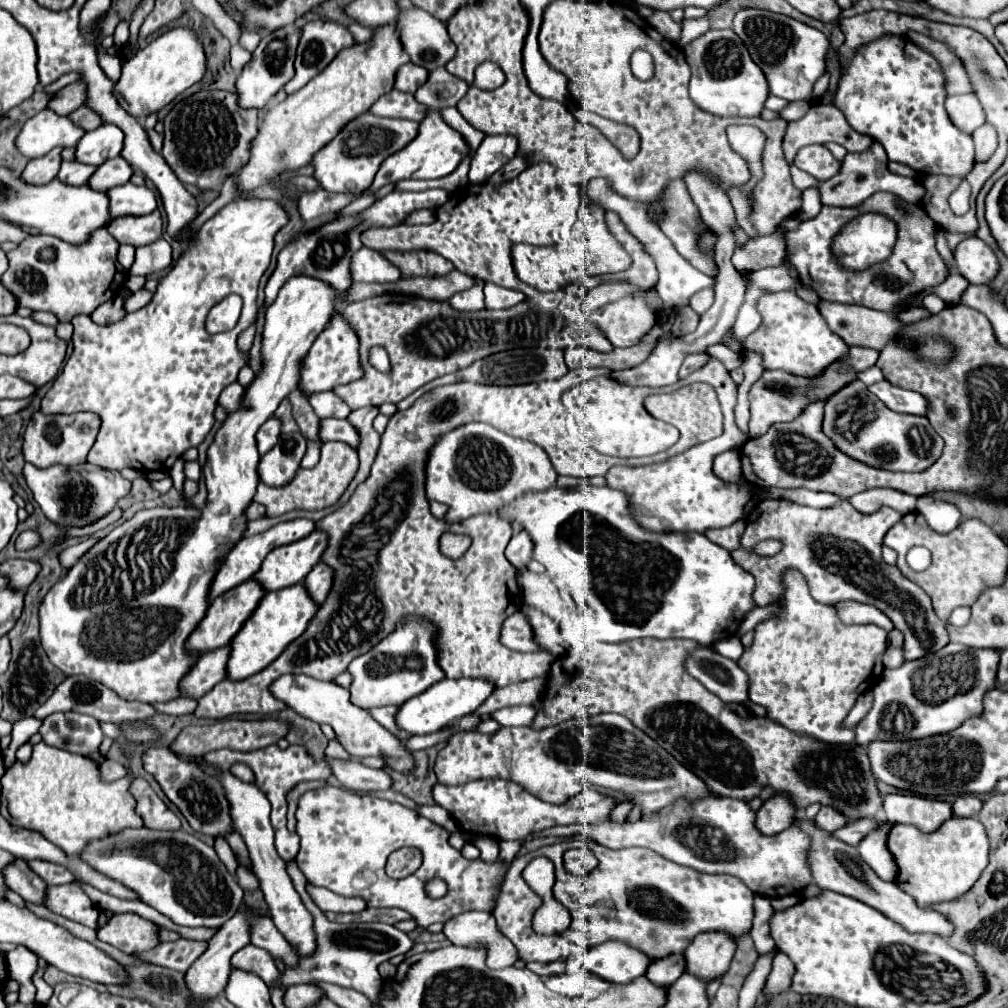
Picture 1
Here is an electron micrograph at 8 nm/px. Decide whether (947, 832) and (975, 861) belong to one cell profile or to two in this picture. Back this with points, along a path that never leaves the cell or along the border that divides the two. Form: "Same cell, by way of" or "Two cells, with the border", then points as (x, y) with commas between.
Same cell, by way of (963, 846)

